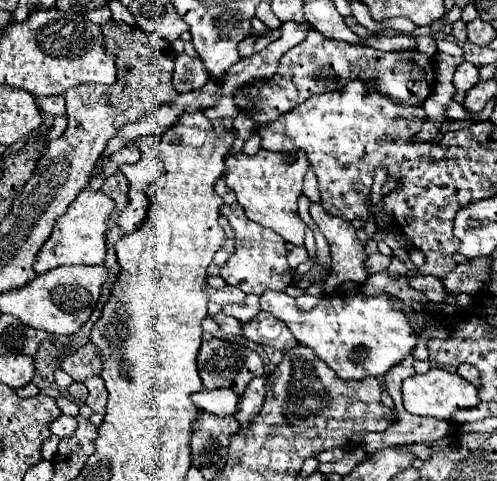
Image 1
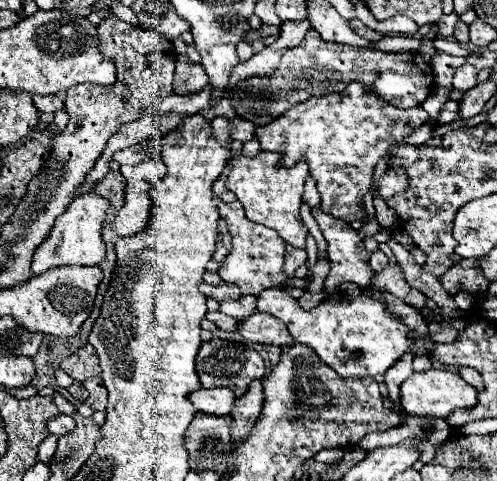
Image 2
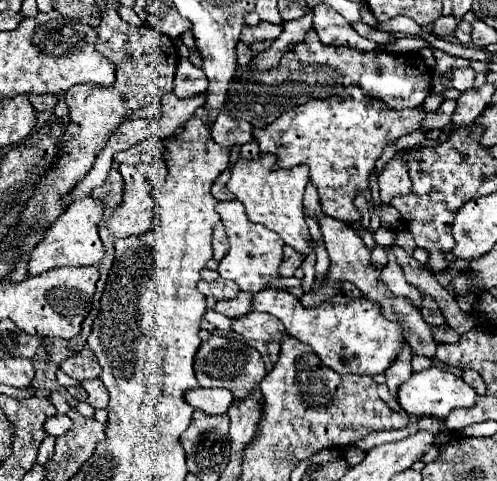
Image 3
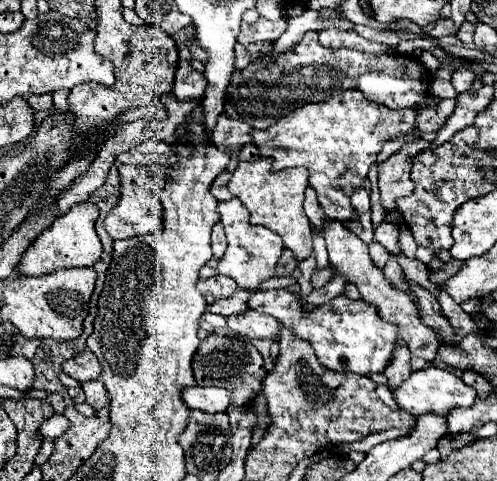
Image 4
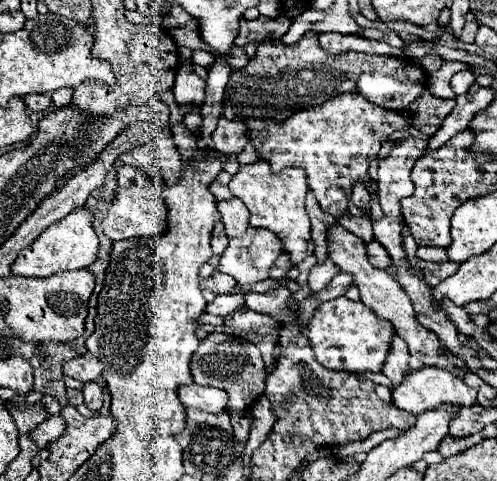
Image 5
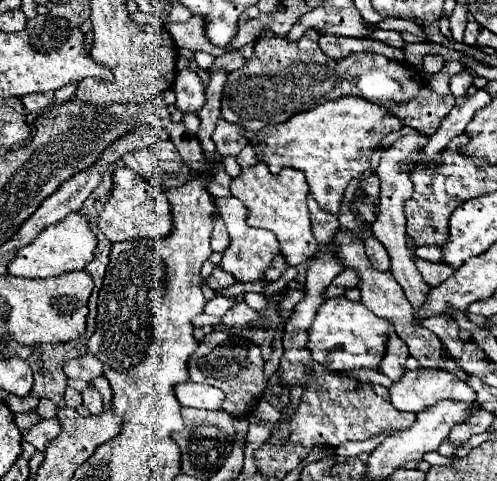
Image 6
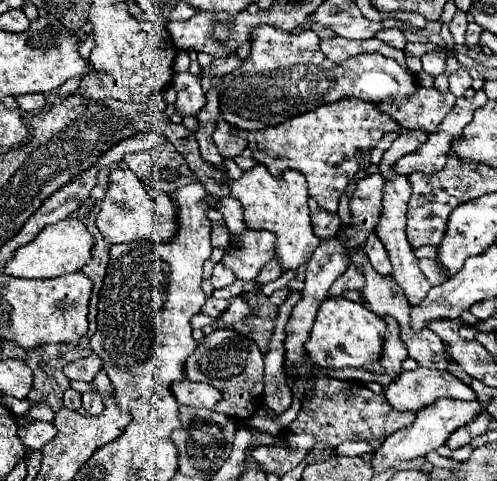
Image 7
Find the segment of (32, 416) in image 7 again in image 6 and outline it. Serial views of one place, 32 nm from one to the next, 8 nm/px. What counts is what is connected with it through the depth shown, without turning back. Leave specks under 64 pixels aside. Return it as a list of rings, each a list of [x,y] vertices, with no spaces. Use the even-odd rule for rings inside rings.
[[[42,398],[38,406],[34,409],[42,419],[51,419],[56,417],[58,408],[47,398]]]

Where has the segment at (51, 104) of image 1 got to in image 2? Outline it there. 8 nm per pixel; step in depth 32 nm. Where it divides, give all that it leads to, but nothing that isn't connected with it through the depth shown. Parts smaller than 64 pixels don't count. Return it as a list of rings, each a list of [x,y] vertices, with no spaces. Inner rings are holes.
[[[32,96],[32,102],[36,104],[36,110],[38,112],[56,112],[56,110],[60,110],[64,104],[62,104],[62,96]]]

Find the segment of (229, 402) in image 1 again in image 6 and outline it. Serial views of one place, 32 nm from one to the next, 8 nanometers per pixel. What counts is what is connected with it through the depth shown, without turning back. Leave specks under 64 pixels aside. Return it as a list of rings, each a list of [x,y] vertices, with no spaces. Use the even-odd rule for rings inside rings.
[[[182,382],[182,384],[176,384],[174,394],[182,406],[204,408],[204,410],[218,410],[220,404],[224,402],[224,392],[208,384]]]

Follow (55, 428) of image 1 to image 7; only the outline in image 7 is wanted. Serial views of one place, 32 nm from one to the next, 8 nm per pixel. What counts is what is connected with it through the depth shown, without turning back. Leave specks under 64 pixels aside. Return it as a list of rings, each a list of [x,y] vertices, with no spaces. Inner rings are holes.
[[[32,422],[28,426],[18,428],[18,438],[22,440],[22,444],[34,450],[40,450],[48,440],[52,440],[52,436],[54,436],[52,422]]]

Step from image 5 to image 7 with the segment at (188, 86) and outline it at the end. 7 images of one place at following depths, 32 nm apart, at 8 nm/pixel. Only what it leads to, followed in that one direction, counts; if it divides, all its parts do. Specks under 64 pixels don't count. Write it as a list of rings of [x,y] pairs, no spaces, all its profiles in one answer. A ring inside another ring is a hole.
[[[180,72],[174,76],[174,88],[178,94],[178,100],[174,104],[178,114],[182,112],[182,116],[196,116],[198,110],[204,108],[206,98],[202,94],[198,76],[192,76],[190,72]]]

